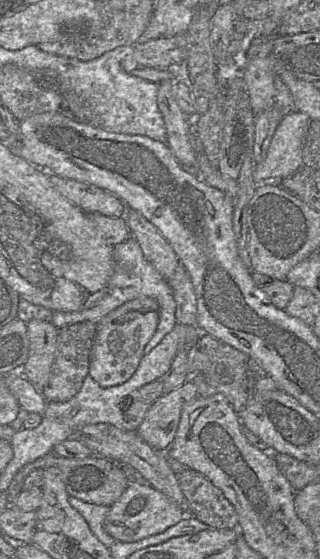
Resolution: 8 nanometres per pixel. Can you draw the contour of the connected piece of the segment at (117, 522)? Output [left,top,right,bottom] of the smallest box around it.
[104,483,186,542]

